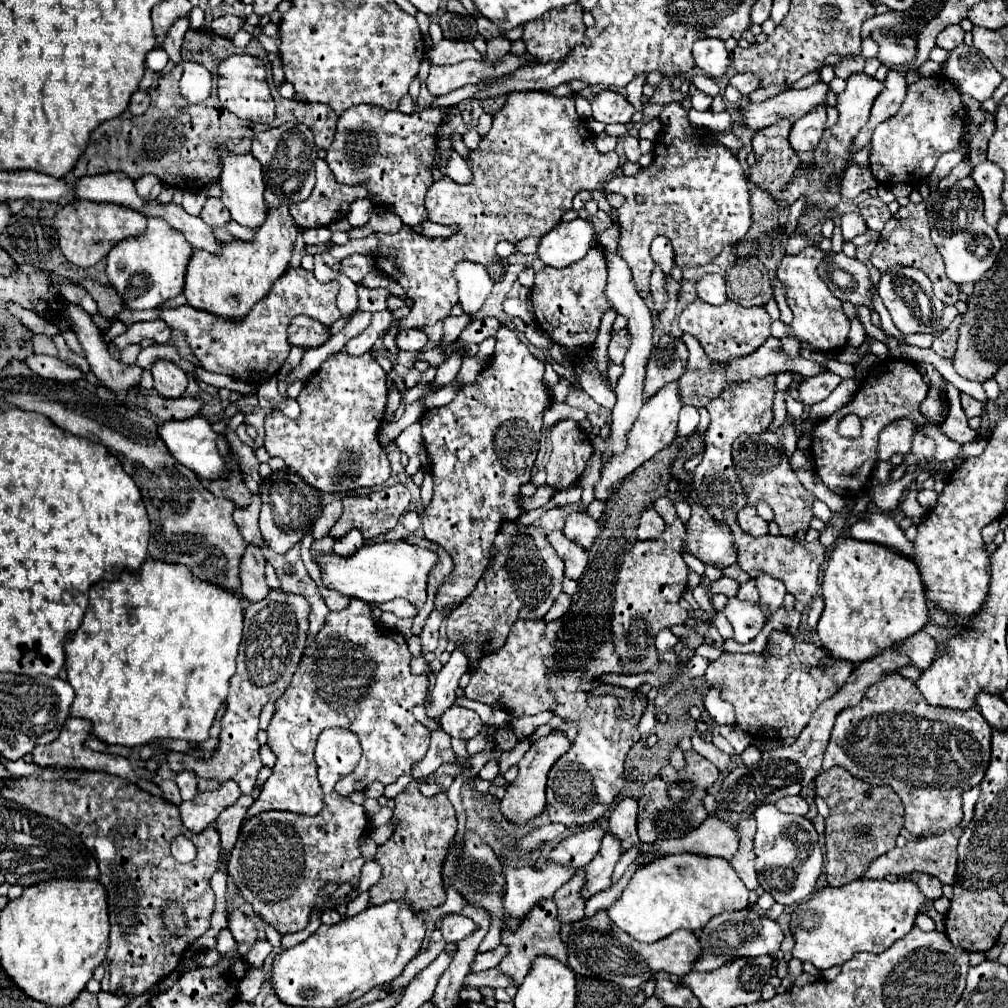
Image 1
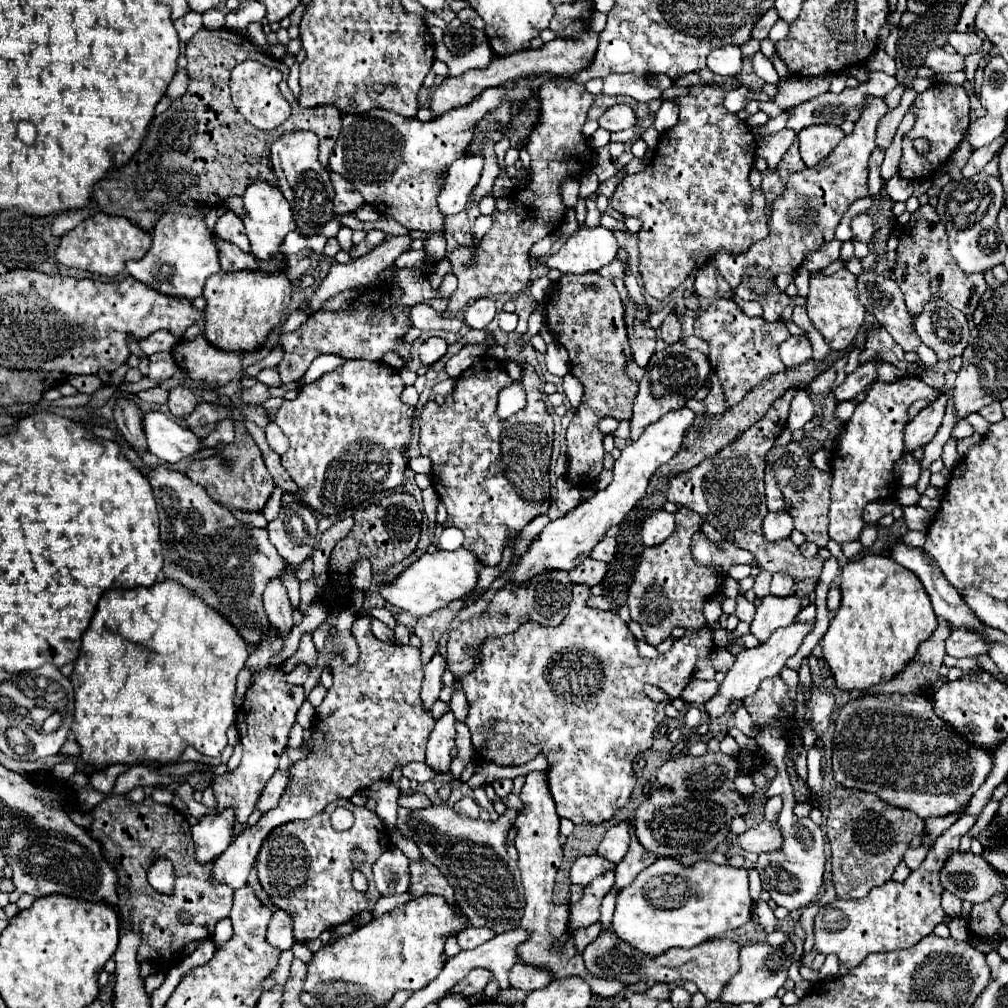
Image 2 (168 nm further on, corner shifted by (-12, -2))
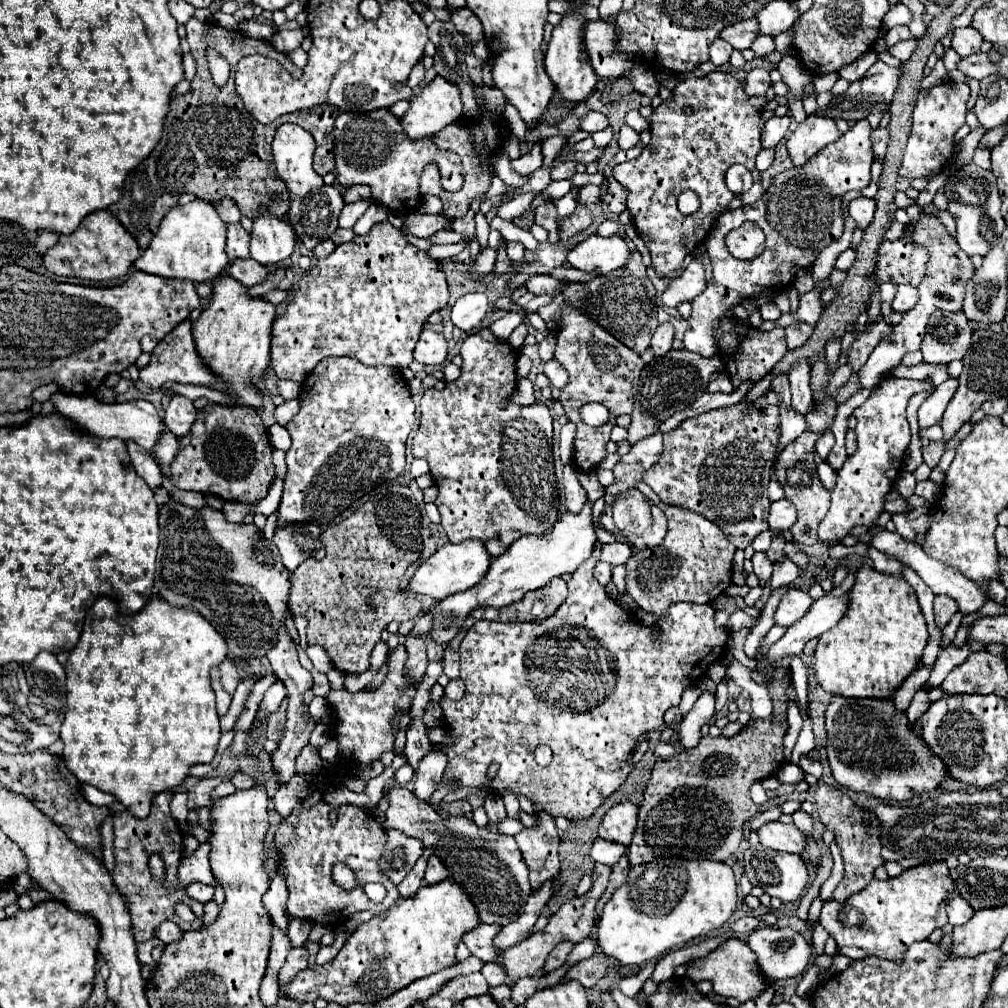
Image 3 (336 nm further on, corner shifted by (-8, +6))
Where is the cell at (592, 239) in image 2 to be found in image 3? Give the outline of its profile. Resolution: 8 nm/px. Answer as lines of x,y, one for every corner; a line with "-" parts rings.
590,234
586,240
568,250
566,260
578,270
596,270
600,274
608,274
612,270
622,268
628,260
628,254
630,252
624,238

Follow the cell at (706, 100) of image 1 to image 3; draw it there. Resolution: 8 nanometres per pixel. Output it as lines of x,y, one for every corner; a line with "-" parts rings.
754,68
746,74
746,80
744,80
744,90
746,94
750,96
760,96
760,94
766,94
766,90
770,88
770,74
762,68

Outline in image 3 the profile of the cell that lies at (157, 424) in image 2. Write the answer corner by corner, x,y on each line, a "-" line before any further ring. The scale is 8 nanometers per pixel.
54,392
50,398
56,406
56,412
60,416
66,416
72,420
78,428
96,434
100,438
120,438
120,440
134,440
142,448
150,450
156,446
158,438
164,432
164,420
160,418
156,406
148,400
130,400
130,402
114,402
114,404
102,404
94,396
70,396
64,392

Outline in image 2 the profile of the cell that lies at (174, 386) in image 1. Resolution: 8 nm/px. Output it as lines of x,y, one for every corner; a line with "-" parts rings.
174,388
170,392
170,398
168,398
168,408
170,408
170,414
176,416
176,418
186,418
190,412
194,412
198,400
196,396
192,394
192,390
188,388

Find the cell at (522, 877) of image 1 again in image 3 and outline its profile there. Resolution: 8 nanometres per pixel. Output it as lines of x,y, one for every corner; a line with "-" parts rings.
598,838
592,846
592,852
590,852
590,858
598,864
606,864
606,866
612,866
620,860
620,856
626,852
626,846
622,844
614,844
610,840
602,840

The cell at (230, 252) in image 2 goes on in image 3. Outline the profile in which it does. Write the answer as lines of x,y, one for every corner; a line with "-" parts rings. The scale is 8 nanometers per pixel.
236,258
236,260
232,260
232,262
228,264
226,272
228,272
232,278
240,280
244,286
254,286
254,284
258,284
258,282
262,282
262,280
266,278
268,268
262,266
262,264
258,264
258,262
252,260
252,258
246,258
246,260
244,260
244,258

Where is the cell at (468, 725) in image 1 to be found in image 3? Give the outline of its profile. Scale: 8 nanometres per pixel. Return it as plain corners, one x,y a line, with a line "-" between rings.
454,678
454,680
450,680
450,684
444,688
444,696
446,698
450,698
450,700
462,700
462,696
464,696
464,684
462,684
462,680
460,678

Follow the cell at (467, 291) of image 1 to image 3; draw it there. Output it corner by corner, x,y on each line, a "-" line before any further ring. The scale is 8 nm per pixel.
482,292
464,294
452,306
452,322
460,330
470,332
472,328
476,328
484,320
486,312
488,312
488,298
486,298
486,294
482,294

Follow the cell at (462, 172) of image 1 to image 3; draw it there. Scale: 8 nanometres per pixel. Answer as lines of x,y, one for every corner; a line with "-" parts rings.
476,212
476,234
478,234
478,244
480,244
482,248
486,248
486,246
488,246
490,226
488,226
488,222
486,222
486,218
484,218
482,212

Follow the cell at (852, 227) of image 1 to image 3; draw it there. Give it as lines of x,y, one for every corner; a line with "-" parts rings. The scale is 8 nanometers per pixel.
860,196
860,198
856,198
856,200
852,200
848,204
848,212
850,212
850,216
854,218
854,222
856,222
856,226
860,230
868,228
870,220
874,216
874,210
876,210
874,200
872,198
864,198
864,196

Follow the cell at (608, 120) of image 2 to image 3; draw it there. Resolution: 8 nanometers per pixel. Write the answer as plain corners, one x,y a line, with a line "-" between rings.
588,112
584,118
582,118
582,122
580,122
580,128
582,130
586,130
586,132
598,132
598,130
604,130
604,128
608,128
610,126
610,120
608,120
608,116
606,114
602,114
602,112

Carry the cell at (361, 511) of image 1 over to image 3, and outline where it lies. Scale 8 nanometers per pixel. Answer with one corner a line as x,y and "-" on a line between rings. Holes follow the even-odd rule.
394,484
394,494
380,502
368,500
356,512
352,512
340,524
328,526
322,534
322,542
326,544
326,556
318,562
312,558
304,560
292,574
290,588
290,610
294,616
306,616
308,628
306,638
308,644
320,644
328,650
334,666
346,674
366,672
370,662
370,652
376,642
380,642
380,632
388,626
388,622
406,622
418,614
422,614
424,606
418,600
412,600
400,590
400,580
406,568
420,558
422,538
420,538
420,508
408,486
-
372,596
372,606
366,604
366,598

